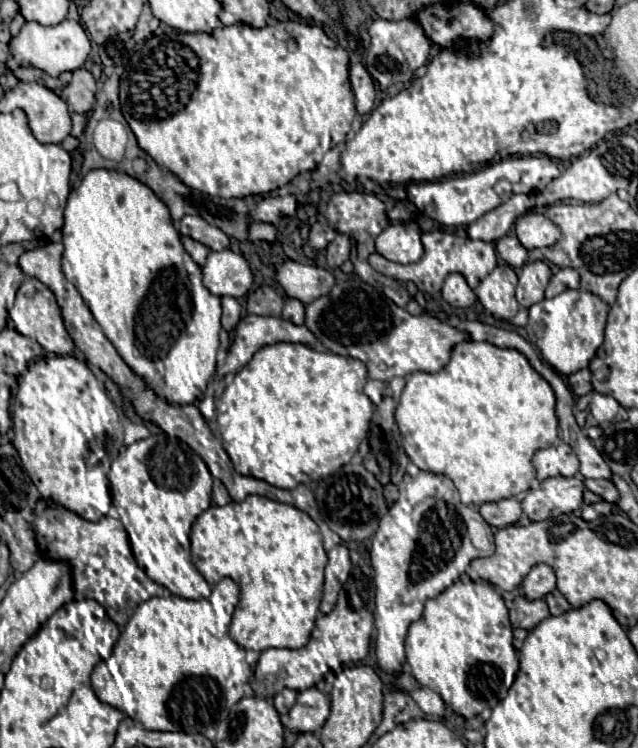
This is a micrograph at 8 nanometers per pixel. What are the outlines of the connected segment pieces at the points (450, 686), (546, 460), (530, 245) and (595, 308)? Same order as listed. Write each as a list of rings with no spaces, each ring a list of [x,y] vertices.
[[[457,580],[453,586],[443,590],[437,598],[425,602],[423,616],[409,626],[405,638],[405,654],[411,666],[411,674],[421,686],[435,690],[447,708],[461,714],[463,718],[473,718],[489,708],[491,698],[503,700],[505,690],[513,684],[519,670],[517,650],[513,646],[511,622],[504,599],[495,587],[488,582],[462,582]]]
[[[561,442],[549,446],[545,450],[537,450],[533,456],[533,464],[537,468],[537,480],[545,480],[551,476],[575,476],[579,472],[579,460],[573,454],[571,446]]]
[[[523,214],[515,222],[515,232],[527,250],[553,246],[561,238],[561,230],[543,214]]]
[[[565,290],[555,298],[545,298],[529,308],[529,322],[525,326],[529,342],[535,344],[545,362],[549,362],[559,374],[573,374],[589,366],[595,350],[603,342],[603,330],[609,306],[591,292]]]

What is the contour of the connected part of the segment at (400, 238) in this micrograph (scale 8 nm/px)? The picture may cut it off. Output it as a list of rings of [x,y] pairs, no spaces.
[[[414,222],[389,224],[375,240],[377,252],[397,264],[411,264],[423,256],[421,230]]]

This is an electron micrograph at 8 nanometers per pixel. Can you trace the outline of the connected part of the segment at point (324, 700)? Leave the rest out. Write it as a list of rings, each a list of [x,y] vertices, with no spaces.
[[[307,688],[297,694],[295,706],[289,710],[287,728],[293,732],[317,732],[329,716],[329,694],[319,688]]]

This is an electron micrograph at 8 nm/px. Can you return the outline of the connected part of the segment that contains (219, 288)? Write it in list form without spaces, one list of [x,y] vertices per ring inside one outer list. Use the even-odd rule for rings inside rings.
[[[231,250],[209,252],[203,266],[203,284],[215,296],[241,298],[253,286],[253,272],[241,254]]]

